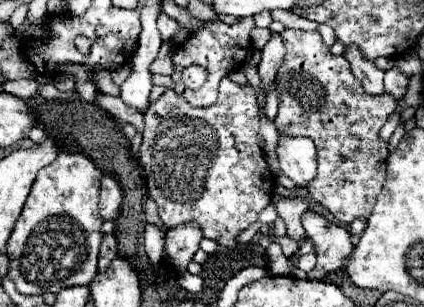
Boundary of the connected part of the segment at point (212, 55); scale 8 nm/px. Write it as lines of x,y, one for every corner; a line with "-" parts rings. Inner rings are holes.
241,17
237,23
233,25
225,25
221,21
207,21
203,23
203,27
195,29
191,32
189,37
181,44
179,44
173,54
173,66
175,72
182,72
183,69
191,65
201,65
209,71
206,84
198,90
190,90
184,87
181,80
174,78
174,91
183,96
186,101
193,105
193,107
201,107
201,105
211,105
215,99
217,99
217,87
219,87
219,81
233,69
239,69
249,51
251,51
251,29
255,27
255,21
253,17
-
176,80
176,81
175,81

